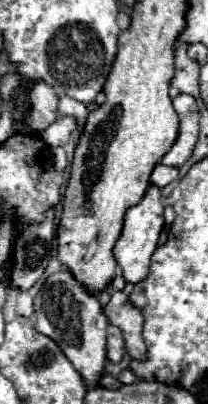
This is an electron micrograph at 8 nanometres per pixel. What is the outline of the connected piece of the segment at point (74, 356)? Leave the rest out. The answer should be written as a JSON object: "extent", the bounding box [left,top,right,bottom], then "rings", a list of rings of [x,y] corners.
{"extent":[33,269,109,387],"rings":[[[63,269],[47,277],[45,285],[37,293],[33,321],[39,333],[59,343],[59,349],[73,363],[73,367],[81,373],[87,387],[97,387],[99,379],[105,375],[107,327],[109,327],[107,317],[101,313],[99,299],[91,295],[81,283],[75,283],[75,279],[71,279],[71,273]]]}

